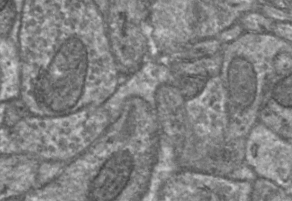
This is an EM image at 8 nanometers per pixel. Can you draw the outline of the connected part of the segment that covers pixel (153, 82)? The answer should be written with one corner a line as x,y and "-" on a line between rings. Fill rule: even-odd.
147,57
134,73
122,77
116,91
102,104
111,121
115,121
121,113
124,102
131,97
139,97
149,106
156,109
156,91
164,84
176,85
177,77
171,67
158,57

